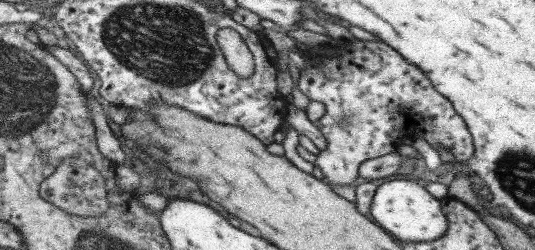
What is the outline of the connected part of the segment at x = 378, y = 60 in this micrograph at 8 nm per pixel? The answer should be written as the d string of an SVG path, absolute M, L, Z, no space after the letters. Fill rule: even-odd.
M359 40L331 41L325 48L318 49L314 55L307 55L305 60L310 63L310 67L301 70L297 87L311 101L321 101L325 105L325 114L316 121L316 125L328 140L328 147L326 147L325 150L321 150L317 155L314 165L320 176L330 182L330 184L354 185L359 176L359 169L364 162L369 162L370 159L376 159L377 157L382 157L396 151L396 149L403 144L402 141L404 141L404 139L414 137L415 134L417 134L418 137L423 137L424 141L432 148L443 147L446 149L450 155L454 156L454 161L457 163L459 163L459 161L466 161L472 155L472 135L470 135L470 131L465 126L464 120L457 114L453 104L432 86L430 80L418 69L417 65L410 63L401 53L398 53L396 49L390 47L390 45L387 45L385 42Z

